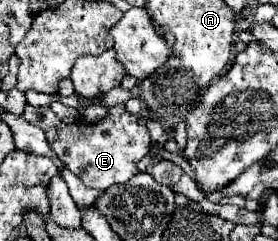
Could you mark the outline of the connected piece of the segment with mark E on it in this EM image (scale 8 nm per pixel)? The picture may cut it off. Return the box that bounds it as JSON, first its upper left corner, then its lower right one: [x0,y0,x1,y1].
[22,104,150,190]

